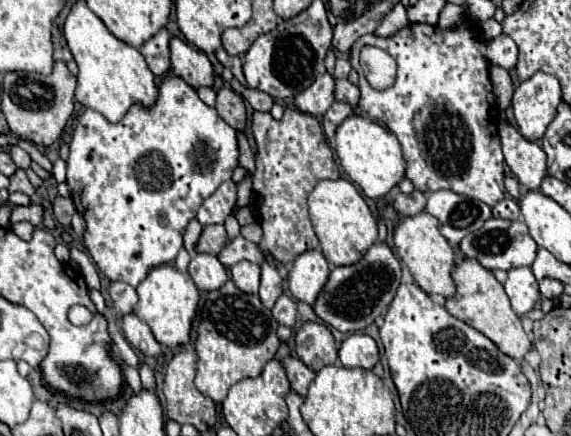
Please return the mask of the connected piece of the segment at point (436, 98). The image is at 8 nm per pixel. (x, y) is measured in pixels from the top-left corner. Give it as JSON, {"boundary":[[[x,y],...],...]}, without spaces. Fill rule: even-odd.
{"boundary":[[[467,20],[455,30],[401,28],[389,38],[365,34],[351,48],[351,66],[359,74],[357,86],[361,90],[361,100],[355,114],[381,120],[399,138],[403,158],[407,162],[405,176],[417,190],[435,192],[447,189],[495,206],[505,196],[505,160],[497,128],[497,102],[493,96],[487,66],[495,64],[503,66],[505,70],[513,70],[517,54],[517,44],[509,36],[501,34],[495,40],[485,42],[479,38],[479,30],[473,26],[473,22]],[[363,44],[375,44],[397,60],[397,82],[389,90],[375,92],[361,74],[359,50]],[[395,114],[399,116],[395,118]],[[421,154],[427,164],[423,162]]]}

